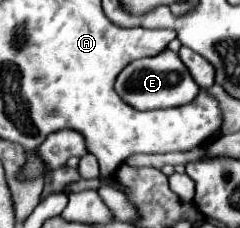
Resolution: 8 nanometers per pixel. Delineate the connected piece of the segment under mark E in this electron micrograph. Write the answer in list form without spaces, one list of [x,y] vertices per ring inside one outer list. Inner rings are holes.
[[[171,49],[161,51],[155,57],[145,57],[129,63],[115,79],[117,95],[131,107],[145,111],[145,109],[165,109],[165,107],[179,107],[195,99],[199,93],[197,83],[191,79],[187,67],[181,63],[179,55]]]

